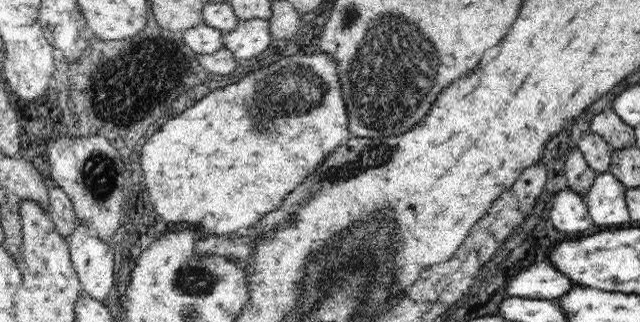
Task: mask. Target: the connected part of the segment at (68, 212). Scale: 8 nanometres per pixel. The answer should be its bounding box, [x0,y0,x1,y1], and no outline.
[47,183,79,238]

